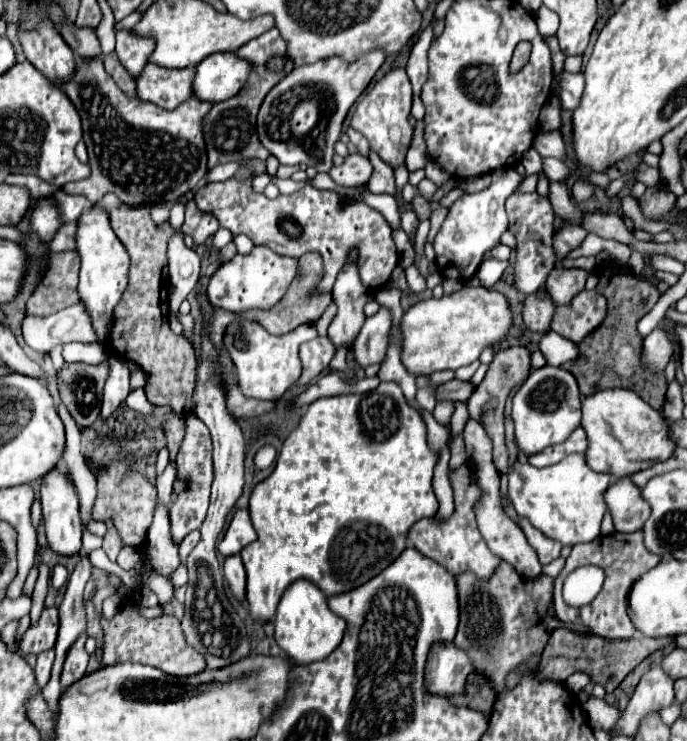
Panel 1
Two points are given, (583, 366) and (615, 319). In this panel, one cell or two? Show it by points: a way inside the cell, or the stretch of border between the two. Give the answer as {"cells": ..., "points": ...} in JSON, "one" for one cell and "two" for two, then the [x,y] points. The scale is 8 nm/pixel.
{"cells":"one","points":[[614,350]]}

